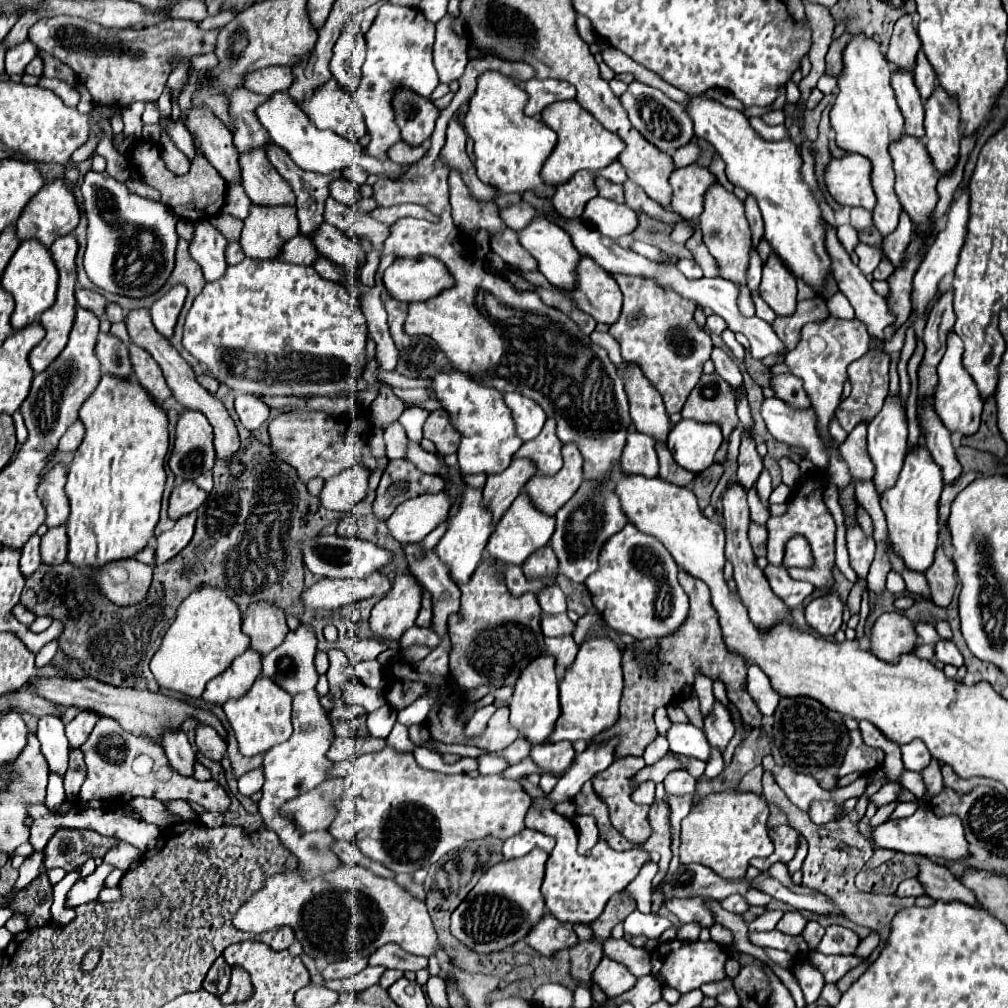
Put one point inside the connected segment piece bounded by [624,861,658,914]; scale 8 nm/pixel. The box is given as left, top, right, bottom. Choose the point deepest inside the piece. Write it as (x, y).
(640, 889)

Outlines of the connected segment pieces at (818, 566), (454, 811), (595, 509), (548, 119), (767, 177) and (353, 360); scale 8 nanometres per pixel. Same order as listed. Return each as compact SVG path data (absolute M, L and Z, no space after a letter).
M815 468L813 472L805 474L797 486L797 490L793 492L793 498L787 502L787 512L783 516L771 516L767 520L767 530L769 530L769 544L767 544L767 560L773 566L781 566L783 564L783 548L785 542L795 536L795 534L803 534L813 550L813 558L815 564L811 570L803 570L803 568L787 568L789 576L795 580L807 580L817 588L831 588L835 584L833 580L833 568L835 568L835 520L823 500L823 492L825 492L825 476L819 474L819 470Z
M389 744L381 752L363 754L355 760L349 788L339 800L339 814L331 822L329 832L337 840L347 840L355 844L363 854L363 868L371 866L371 860L383 864L395 874L413 874L419 868L429 868L443 854L453 848L459 848L465 842L495 836L509 838L525 828L523 818L531 806L531 796L523 790L517 780L505 780L497 774L491 776L467 776L467 774L441 774L421 768L413 752L399 752Z
M587 480L581 484L577 494L557 512L555 518L557 518L557 528L555 528L551 542L555 544L555 554L559 556L557 574L563 572L567 578L579 584L583 584L585 578L595 570L597 566L595 558L597 558L599 546L611 534L619 532L627 522L627 516L621 512L619 502L615 500L613 484L611 482L587 482Z
M567 100L567 102L555 102L547 106L541 112L541 120L557 132L557 146L545 160L545 166L541 168L541 178L547 186L559 186L567 182L575 172L579 170L589 170L589 172L599 172L599 166L609 166L613 160L617 160L619 152L623 150L625 142L611 130L603 128L591 112L587 112L577 100Z
M689 94L689 102L685 106L685 112L689 114L689 118L695 124L695 134L699 138L705 138L707 142L713 144L713 148L719 152L719 156L723 158L723 162L727 164L725 172L729 182L733 182L735 186L741 186L747 190L747 194L757 198L763 222L765 222L765 238L769 240L771 248L775 254L779 254L785 262L785 266L797 276L803 278L807 284L815 286L817 294L821 292L823 280L827 276L827 272L831 270L831 260L827 256L825 250L825 226L823 226L823 216L819 210L817 200L813 198L813 194L809 192L807 184L801 180L799 168L801 168L801 156L797 152L797 146L791 140L781 140L781 142L767 142L763 140L749 124L749 120L743 116L743 112L739 110L731 110L727 106L723 106L717 100L707 98L707 94L697 94L691 96Z
M245 258L241 264L227 266L225 274L215 280L207 282L201 294L195 298L191 310L187 312L185 326L183 326L183 348L199 360L219 382L227 384L235 392L247 392L247 394L257 394L257 396L343 396L351 394L355 390L355 378L363 374L363 368L367 364L367 322L361 314L361 308L353 300L351 292L347 286L339 282L329 282L323 276L315 272L313 266L297 266L297 264L287 264L281 260L255 260L255 258Z

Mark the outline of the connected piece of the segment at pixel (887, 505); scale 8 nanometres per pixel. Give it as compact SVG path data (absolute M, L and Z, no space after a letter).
M915 446L907 452L905 464L899 472L895 486L881 494L881 508L887 516L887 528L895 552L903 558L905 566L917 572L925 572L933 562L933 554L939 546L939 526L937 526L937 504L943 492L943 470L931 458L925 446Z

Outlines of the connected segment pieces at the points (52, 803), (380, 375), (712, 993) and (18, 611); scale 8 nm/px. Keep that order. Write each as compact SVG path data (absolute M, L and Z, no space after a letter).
M57 772L49 774L49 786L47 786L47 798L45 798L45 806L47 808L55 808L59 804L63 804L65 798L65 790L63 790L63 778L57 776Z
M381 368L377 370L377 379L400 389L428 388L432 383L431 378L409 379L398 374L396 371L385 372Z
M727 976L725 979L721 981L704 984L700 987L700 989L706 997L715 998L718 994L724 992L732 986L733 979Z
M17 604L17 606L13 608L13 614L15 614L15 618L17 618L21 624L25 624L25 626L31 626L33 620L35 620L35 614L29 612L23 604Z

